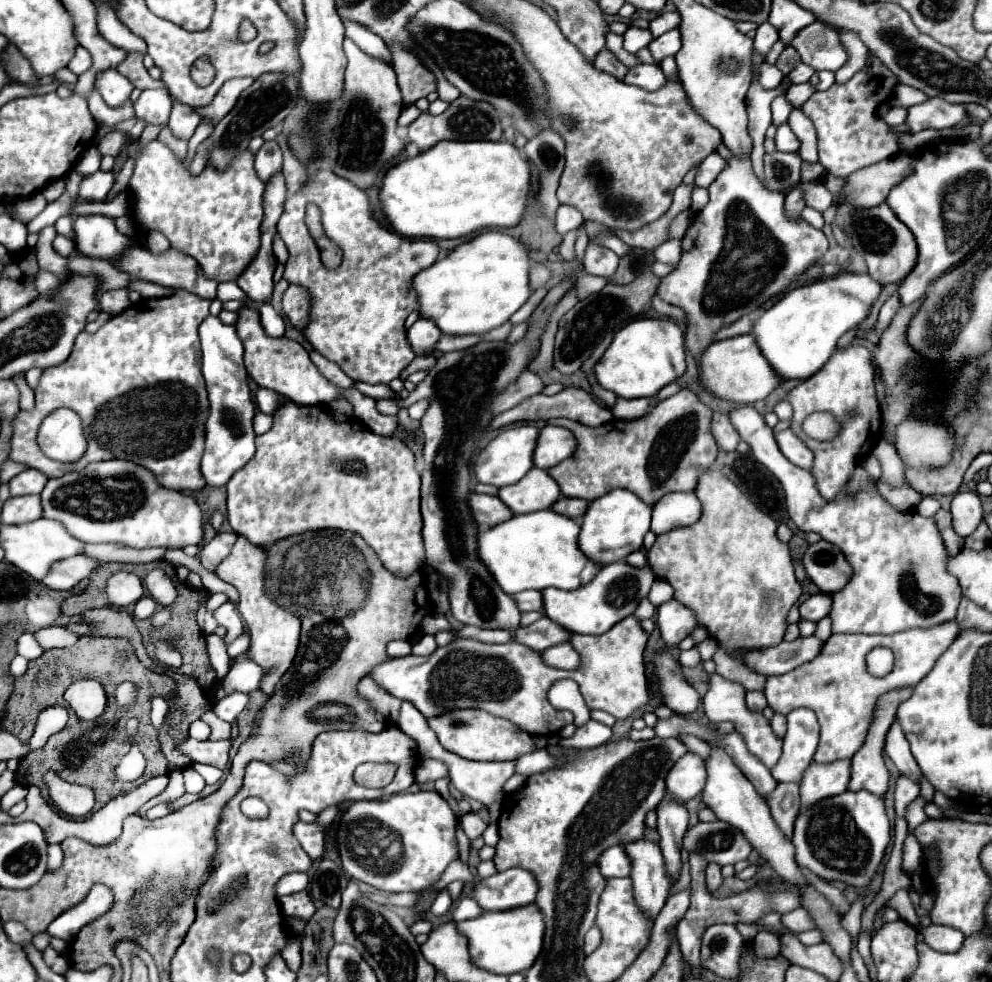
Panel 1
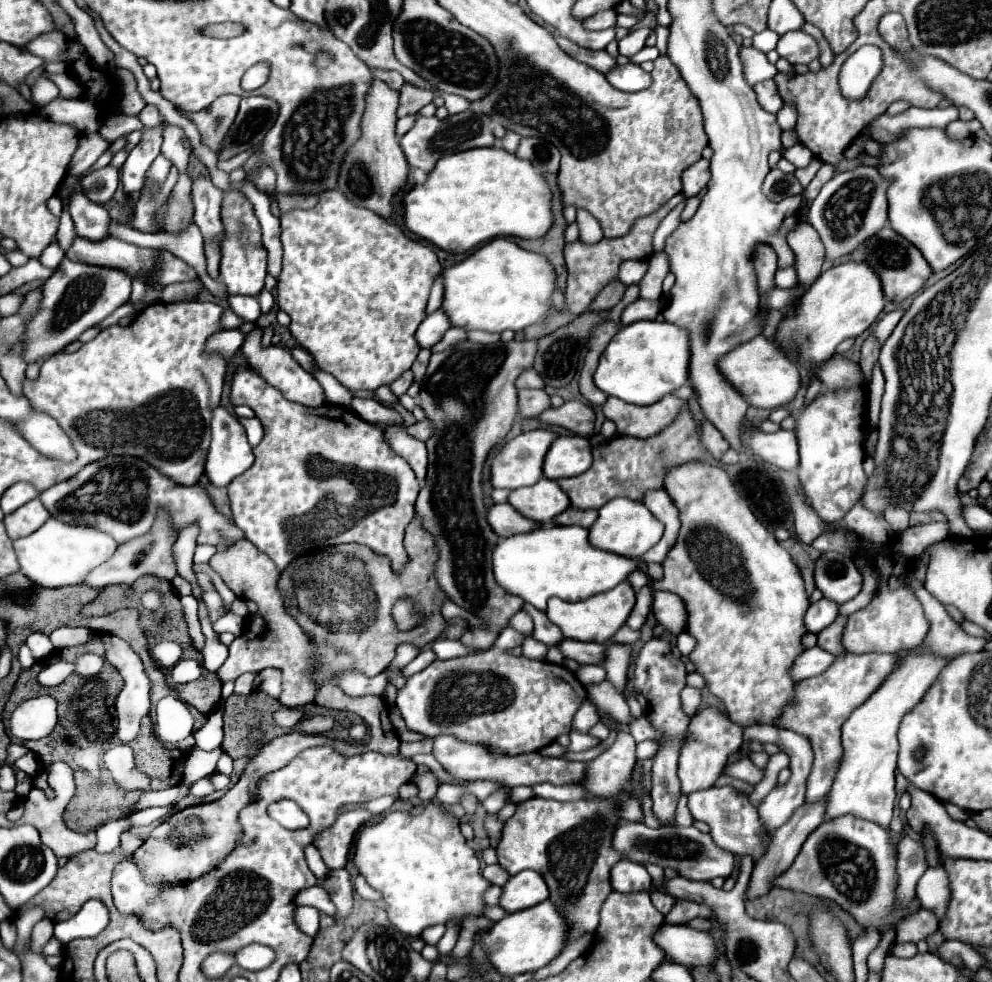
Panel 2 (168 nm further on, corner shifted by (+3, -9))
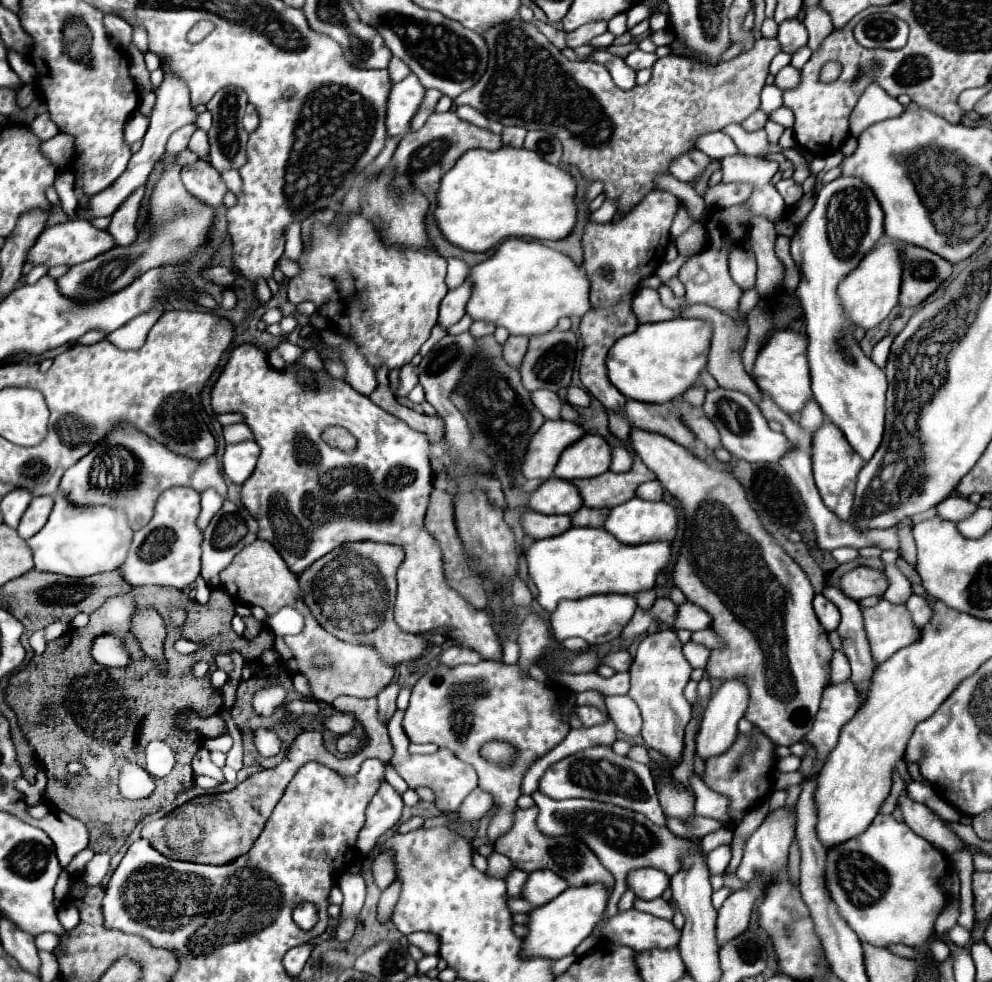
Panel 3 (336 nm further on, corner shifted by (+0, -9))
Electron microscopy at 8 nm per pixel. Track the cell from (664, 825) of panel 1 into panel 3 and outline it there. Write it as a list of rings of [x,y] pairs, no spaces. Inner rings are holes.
[[[659,630],[645,636],[639,642],[637,656],[629,670],[631,690],[629,698],[639,706],[643,716],[641,736],[651,750],[657,750],[667,762],[675,762],[683,752],[683,734],[685,726],[691,720],[691,704],[683,696],[683,688],[689,682],[691,666],[681,652],[681,642],[675,630]]]

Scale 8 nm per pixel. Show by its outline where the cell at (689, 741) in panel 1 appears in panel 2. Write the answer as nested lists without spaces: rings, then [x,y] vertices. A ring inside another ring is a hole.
[[[742,758],[740,762],[734,762],[734,764],[726,764],[724,766],[724,776],[732,776],[732,778],[738,778],[738,780],[744,780],[744,782],[750,782],[752,786],[756,786],[762,776],[764,776],[764,770],[760,768],[754,768],[754,764],[750,764],[748,758]]]

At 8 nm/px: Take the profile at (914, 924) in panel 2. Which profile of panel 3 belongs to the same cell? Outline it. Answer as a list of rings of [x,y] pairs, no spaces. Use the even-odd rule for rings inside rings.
[[[931,940],[931,944],[929,944],[929,948],[931,948],[931,954],[933,954],[933,958],[937,960],[937,962],[945,962],[947,958],[949,958],[949,948],[947,948],[947,944],[945,942],[941,942],[941,940]]]

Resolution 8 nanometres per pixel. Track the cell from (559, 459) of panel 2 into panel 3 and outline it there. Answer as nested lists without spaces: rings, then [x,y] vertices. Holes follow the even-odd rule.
[[[587,434],[585,440],[569,446],[555,468],[557,478],[577,480],[605,474],[611,464],[611,446],[597,434]]]

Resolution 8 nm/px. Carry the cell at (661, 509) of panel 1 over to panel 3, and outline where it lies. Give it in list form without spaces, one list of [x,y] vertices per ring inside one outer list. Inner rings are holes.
[[[649,480],[649,482],[641,484],[635,494],[643,500],[661,500],[663,498],[663,488],[661,488],[659,480]]]

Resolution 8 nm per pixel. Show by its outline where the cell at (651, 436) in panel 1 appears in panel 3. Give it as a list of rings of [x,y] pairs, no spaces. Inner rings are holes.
[[[631,452],[635,458],[633,468],[625,474],[613,474],[605,472],[595,478],[575,480],[575,486],[579,488],[585,506],[589,508],[615,508],[617,504],[623,504],[625,500],[631,500],[635,496],[635,488],[643,482],[649,482],[655,478],[655,474],[645,468],[641,458]]]

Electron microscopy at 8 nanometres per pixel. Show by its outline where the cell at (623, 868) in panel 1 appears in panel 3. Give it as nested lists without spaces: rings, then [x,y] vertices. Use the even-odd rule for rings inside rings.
[[[641,868],[629,872],[627,884],[639,898],[653,900],[659,898],[669,888],[669,876],[665,876],[665,872],[655,868]]]

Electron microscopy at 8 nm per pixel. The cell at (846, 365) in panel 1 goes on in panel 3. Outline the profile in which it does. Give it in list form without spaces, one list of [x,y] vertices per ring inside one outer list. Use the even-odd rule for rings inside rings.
[[[825,420],[823,428],[819,428],[813,434],[811,456],[813,456],[813,476],[823,504],[831,512],[835,512],[841,520],[849,520],[853,510],[853,498],[855,498],[855,480],[865,462],[861,460],[861,456],[857,456],[857,452],[853,452],[841,430],[829,420]]]

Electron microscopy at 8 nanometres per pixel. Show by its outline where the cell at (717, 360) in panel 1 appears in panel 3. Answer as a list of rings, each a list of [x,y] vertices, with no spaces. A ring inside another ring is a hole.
[[[793,330],[775,332],[769,344],[761,348],[753,368],[755,382],[763,390],[767,390],[773,396],[773,400],[781,406],[781,410],[785,410],[789,416],[799,414],[805,408],[805,404],[813,398],[811,380],[809,380],[809,362],[805,356],[807,340],[809,338],[803,332],[793,332]]]

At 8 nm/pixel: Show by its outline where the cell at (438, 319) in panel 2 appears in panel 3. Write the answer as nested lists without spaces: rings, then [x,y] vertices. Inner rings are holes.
[[[465,280],[461,286],[453,288],[447,292],[447,296],[441,300],[441,306],[439,306],[439,324],[443,328],[455,324],[457,320],[461,320],[461,316],[465,314],[465,306],[471,298],[471,290],[473,290],[473,284],[469,280]]]

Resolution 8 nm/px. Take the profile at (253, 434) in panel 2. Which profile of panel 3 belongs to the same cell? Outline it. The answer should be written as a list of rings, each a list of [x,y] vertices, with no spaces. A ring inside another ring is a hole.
[[[233,424],[233,426],[227,426],[223,430],[223,436],[225,436],[225,442],[231,444],[231,442],[241,442],[241,440],[253,440],[253,434],[249,430],[247,424]]]

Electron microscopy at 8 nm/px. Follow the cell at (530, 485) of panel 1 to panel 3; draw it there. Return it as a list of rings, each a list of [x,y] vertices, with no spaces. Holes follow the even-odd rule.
[[[549,478],[533,492],[529,506],[541,514],[573,514],[583,506],[583,500],[573,482]]]

